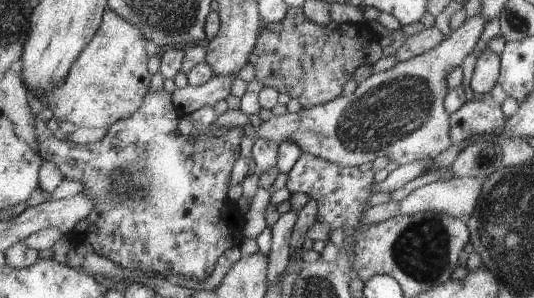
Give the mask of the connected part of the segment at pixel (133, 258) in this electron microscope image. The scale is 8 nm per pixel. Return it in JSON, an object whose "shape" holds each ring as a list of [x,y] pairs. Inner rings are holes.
{"shape":[[[165,89],[148,92],[133,116],[108,126],[107,136],[101,142],[87,145],[58,140],[46,122],[40,116],[37,117],[38,154],[42,160],[55,164],[65,179],[80,182],[81,192],[93,200],[93,210],[89,216],[79,221],[69,232],[71,245],[86,243],[99,256],[133,272],[181,274],[199,282],[211,276],[221,254],[227,248],[235,247],[227,188],[231,182],[231,170],[239,156],[239,144],[245,134],[242,127],[233,126],[219,137],[204,134],[183,136],[177,130],[182,116],[183,112],[173,105],[172,96]],[[121,202],[127,202],[131,208],[135,204],[135,216],[109,216],[109,212],[119,208]]]}

